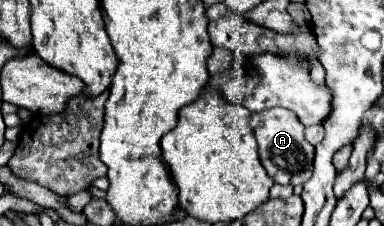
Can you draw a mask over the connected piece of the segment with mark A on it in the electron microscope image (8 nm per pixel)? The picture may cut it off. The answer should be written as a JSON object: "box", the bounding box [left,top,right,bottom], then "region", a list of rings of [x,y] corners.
{"box":[251,108,315,184],"region":[[[269,108],[261,114],[251,114],[251,130],[259,144],[259,158],[267,174],[277,184],[305,184],[313,174],[315,148],[303,138],[303,124],[287,108]]]}

